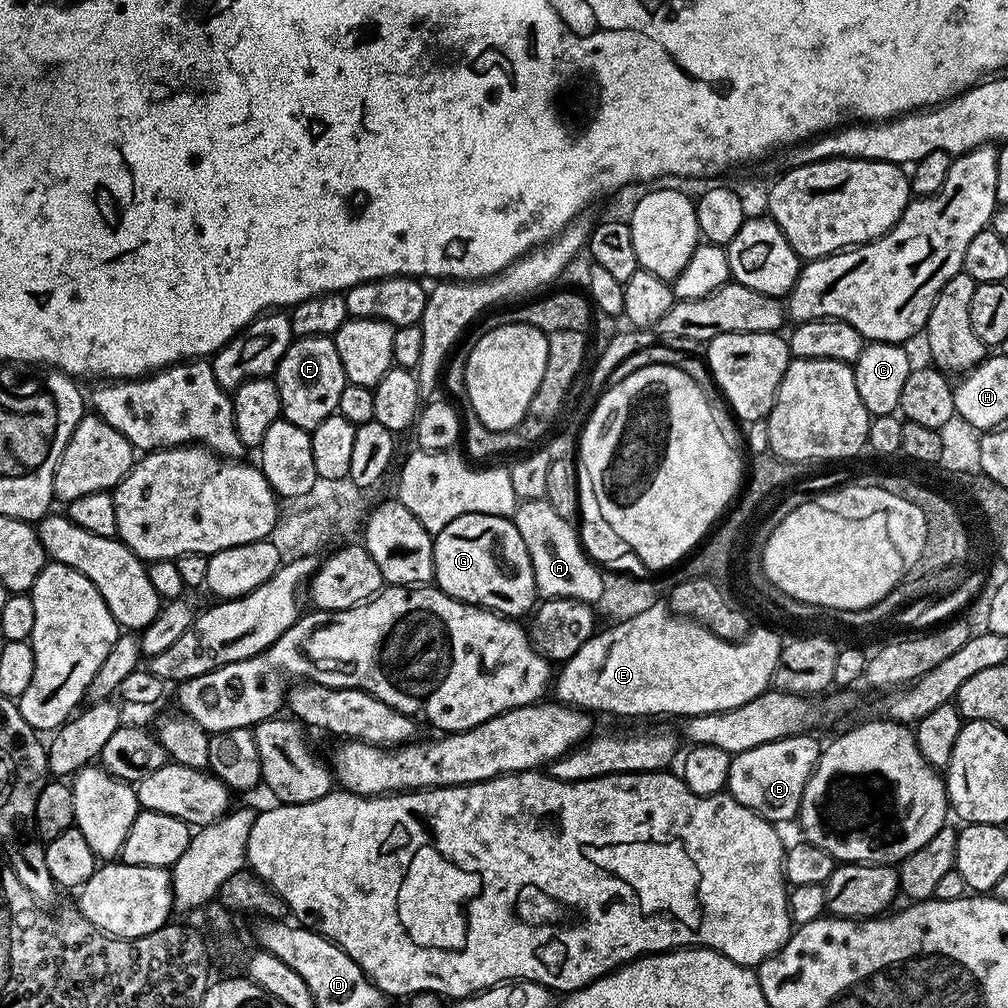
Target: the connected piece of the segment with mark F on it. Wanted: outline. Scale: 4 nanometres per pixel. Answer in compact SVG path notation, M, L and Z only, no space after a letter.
M301 336L293 339L292 345L282 354L274 373L274 379L280 395L280 415L294 426L313 429L327 416L333 415L338 406L338 397L345 386L342 358L338 358L335 339L331 336Z

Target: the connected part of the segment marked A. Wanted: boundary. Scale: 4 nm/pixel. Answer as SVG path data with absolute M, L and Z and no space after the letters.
M545 499L519 501L510 519L518 526L518 534L522 534L526 550L530 550L536 591L541 597L570 598L591 605L600 601L605 573L585 552L584 545L580 543L580 533L574 527L573 521L561 518L554 511L554 506L550 506L550 502Z

